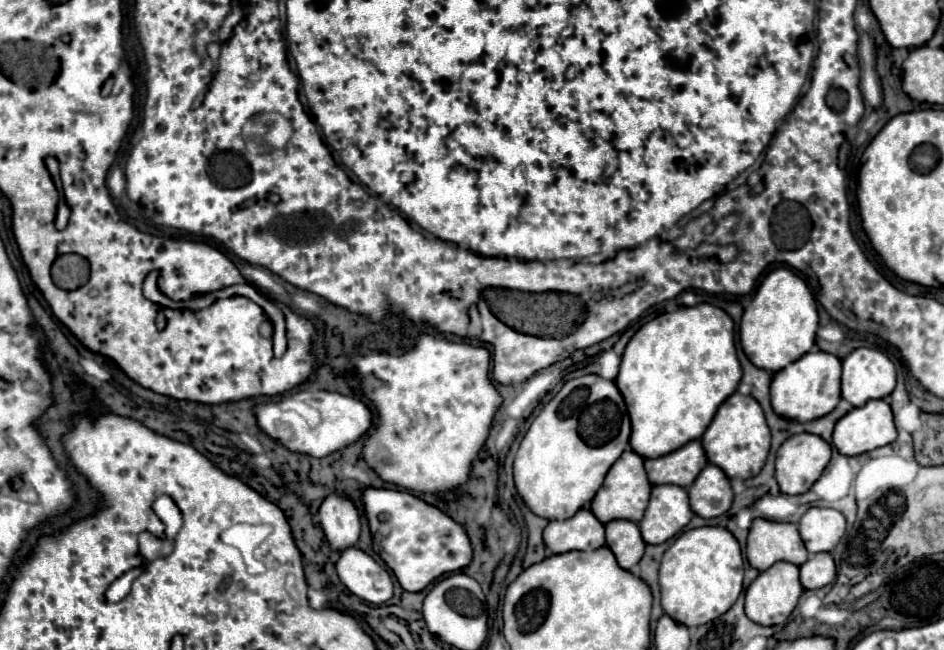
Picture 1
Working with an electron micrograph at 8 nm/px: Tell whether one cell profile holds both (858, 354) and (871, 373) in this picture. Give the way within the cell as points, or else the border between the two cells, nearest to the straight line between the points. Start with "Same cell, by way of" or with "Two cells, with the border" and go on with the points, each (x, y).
Same cell, by way of (859, 369)

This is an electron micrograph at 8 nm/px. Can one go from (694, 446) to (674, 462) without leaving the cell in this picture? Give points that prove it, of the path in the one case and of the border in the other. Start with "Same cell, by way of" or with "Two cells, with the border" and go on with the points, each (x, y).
Same cell, by way of (684, 453)

